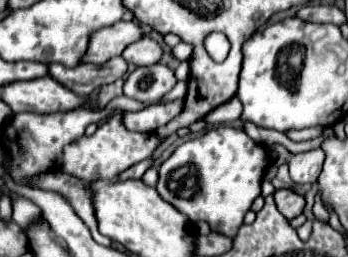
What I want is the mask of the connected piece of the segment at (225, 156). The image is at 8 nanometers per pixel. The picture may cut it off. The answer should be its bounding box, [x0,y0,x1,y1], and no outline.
[157,126,269,238]

